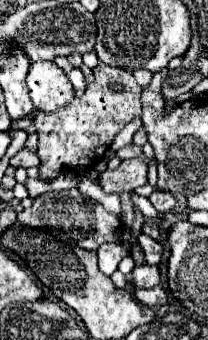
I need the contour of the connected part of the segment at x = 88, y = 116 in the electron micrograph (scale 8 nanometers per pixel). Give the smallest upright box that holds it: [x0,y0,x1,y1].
[34,63,142,181]

